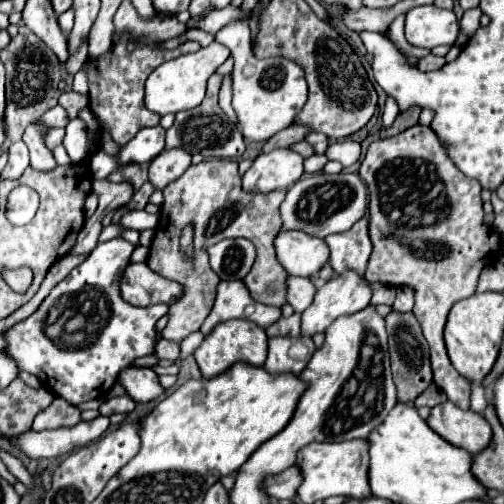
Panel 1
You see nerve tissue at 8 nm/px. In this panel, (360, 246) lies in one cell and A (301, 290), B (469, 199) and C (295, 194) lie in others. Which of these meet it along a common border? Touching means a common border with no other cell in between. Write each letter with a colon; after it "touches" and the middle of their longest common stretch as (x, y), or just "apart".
A: apart
B: touches (371, 245)
C: touches (347, 229)

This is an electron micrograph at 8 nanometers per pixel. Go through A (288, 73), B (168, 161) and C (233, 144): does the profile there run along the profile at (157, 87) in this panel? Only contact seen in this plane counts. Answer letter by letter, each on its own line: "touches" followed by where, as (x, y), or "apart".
A: touches (224, 45)
B: apart
C: touches (203, 97)

